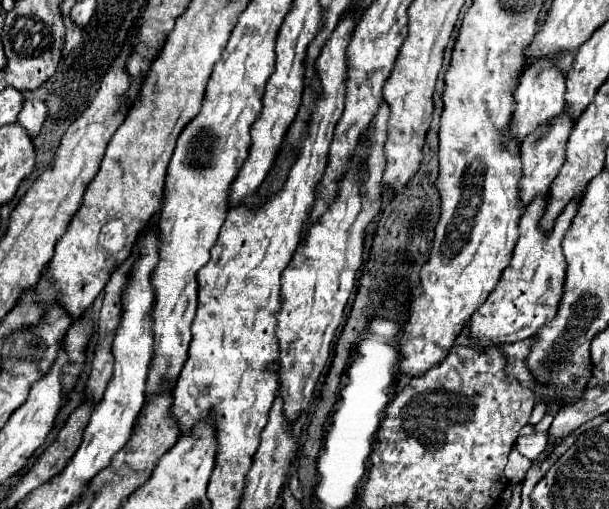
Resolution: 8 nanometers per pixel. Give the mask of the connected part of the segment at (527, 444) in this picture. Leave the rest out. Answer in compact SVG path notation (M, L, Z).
M533 432L529 436L523 436L517 440L515 448L529 460L535 460L539 456L539 452L543 452L547 444L547 434L545 432Z

